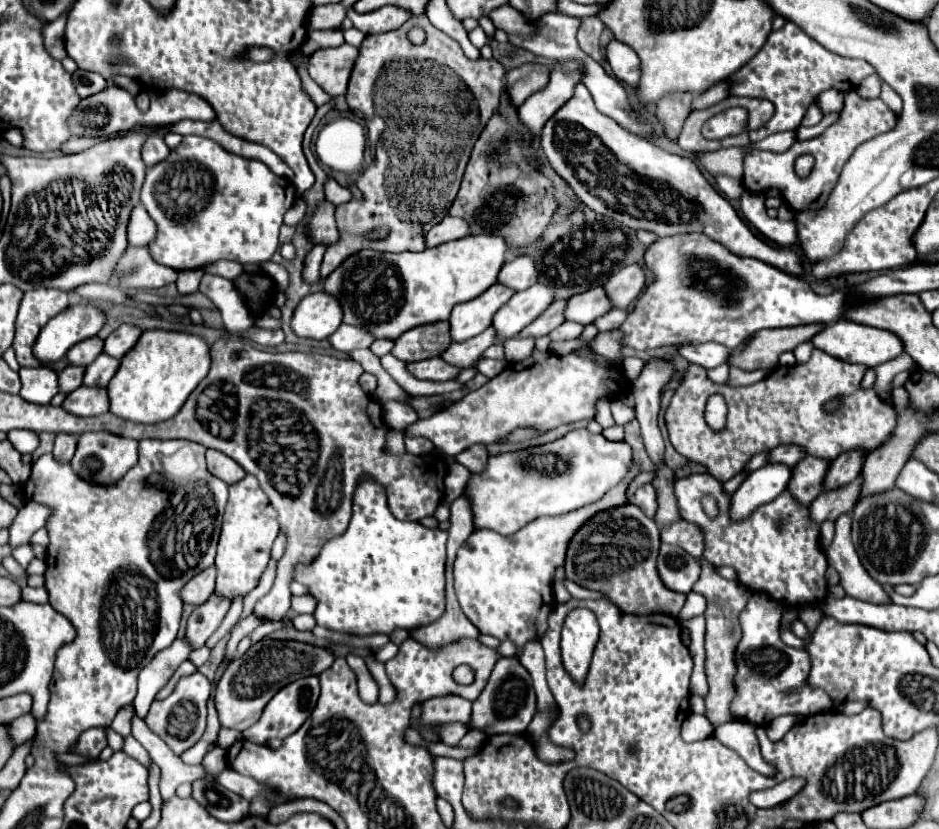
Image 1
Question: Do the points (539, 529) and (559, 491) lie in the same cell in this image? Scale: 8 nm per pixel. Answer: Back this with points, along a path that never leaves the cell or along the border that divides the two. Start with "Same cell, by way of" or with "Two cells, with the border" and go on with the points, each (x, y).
Two cells, with the border (485, 529), (498, 531), (501, 535), (512, 535), (542, 516), (569, 514), (571, 511), (581, 510), (583, 507), (597, 504), (614, 487)

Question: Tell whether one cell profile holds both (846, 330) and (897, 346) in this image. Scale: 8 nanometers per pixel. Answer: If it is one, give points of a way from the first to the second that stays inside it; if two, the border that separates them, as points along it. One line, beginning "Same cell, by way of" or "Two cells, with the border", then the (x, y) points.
Same cell, by way of (871, 341)

